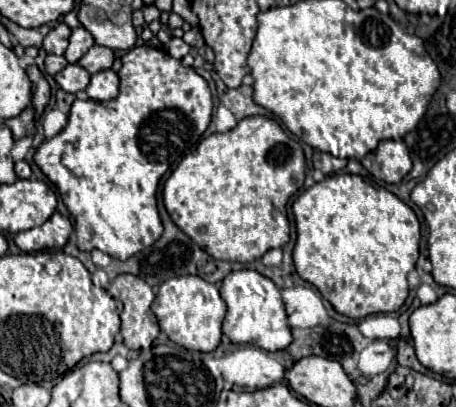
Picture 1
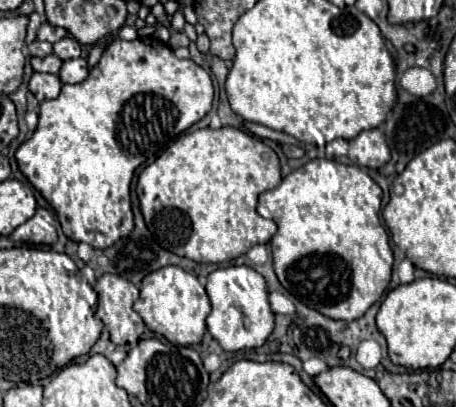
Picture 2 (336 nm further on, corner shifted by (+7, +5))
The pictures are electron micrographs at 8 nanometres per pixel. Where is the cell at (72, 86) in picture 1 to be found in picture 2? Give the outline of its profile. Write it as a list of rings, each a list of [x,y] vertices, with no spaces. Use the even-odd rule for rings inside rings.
[[[35,72],[29,80],[29,90],[35,94],[37,100],[57,98],[61,92],[61,78],[57,74],[39,74]]]

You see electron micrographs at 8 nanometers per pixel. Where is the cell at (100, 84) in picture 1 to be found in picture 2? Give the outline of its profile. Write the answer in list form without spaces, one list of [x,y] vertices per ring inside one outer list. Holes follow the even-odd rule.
[[[85,58],[67,60],[59,70],[59,78],[63,84],[81,84],[83,80],[87,80],[87,76],[89,76],[89,68]]]

